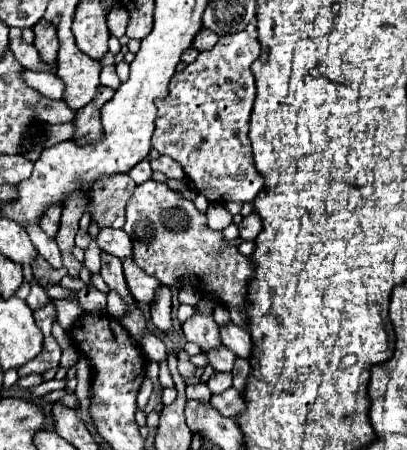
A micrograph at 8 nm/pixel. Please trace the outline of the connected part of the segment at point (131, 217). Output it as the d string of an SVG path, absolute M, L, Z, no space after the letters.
M148 180L136 186L126 206L124 230L134 242L134 262L146 274L170 288L194 288L196 292L218 296L228 308L246 308L246 286L254 274L250 258L222 240L220 232L210 230L206 216L180 192L168 188L166 182Z

